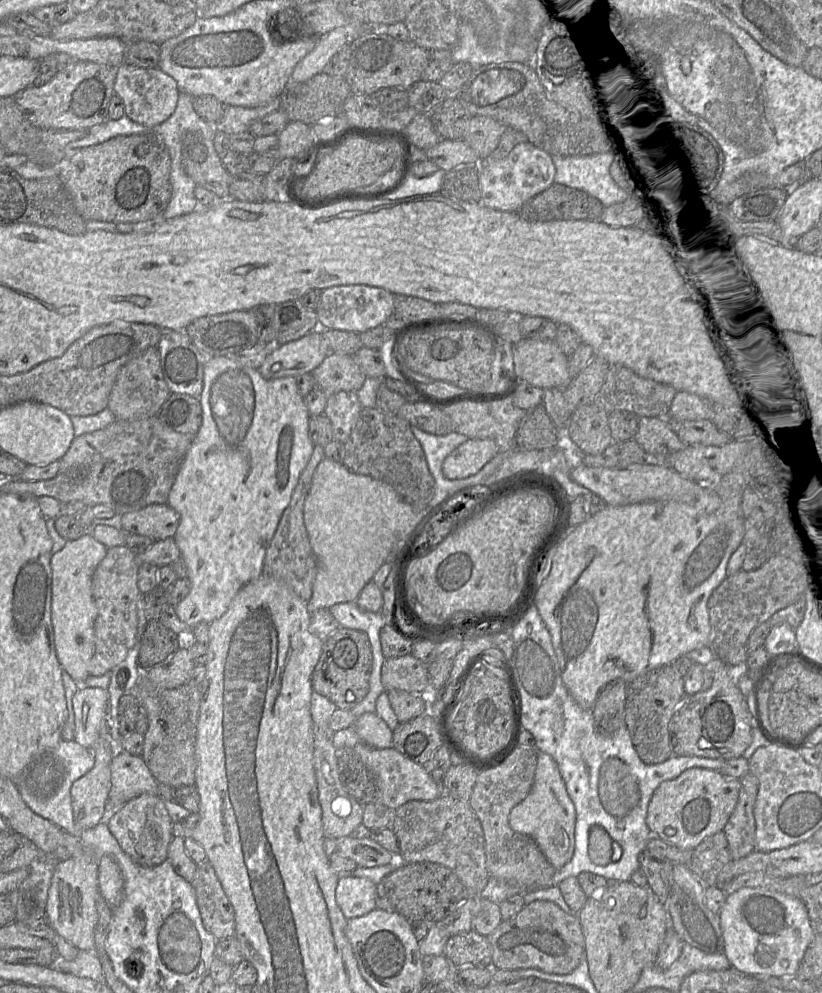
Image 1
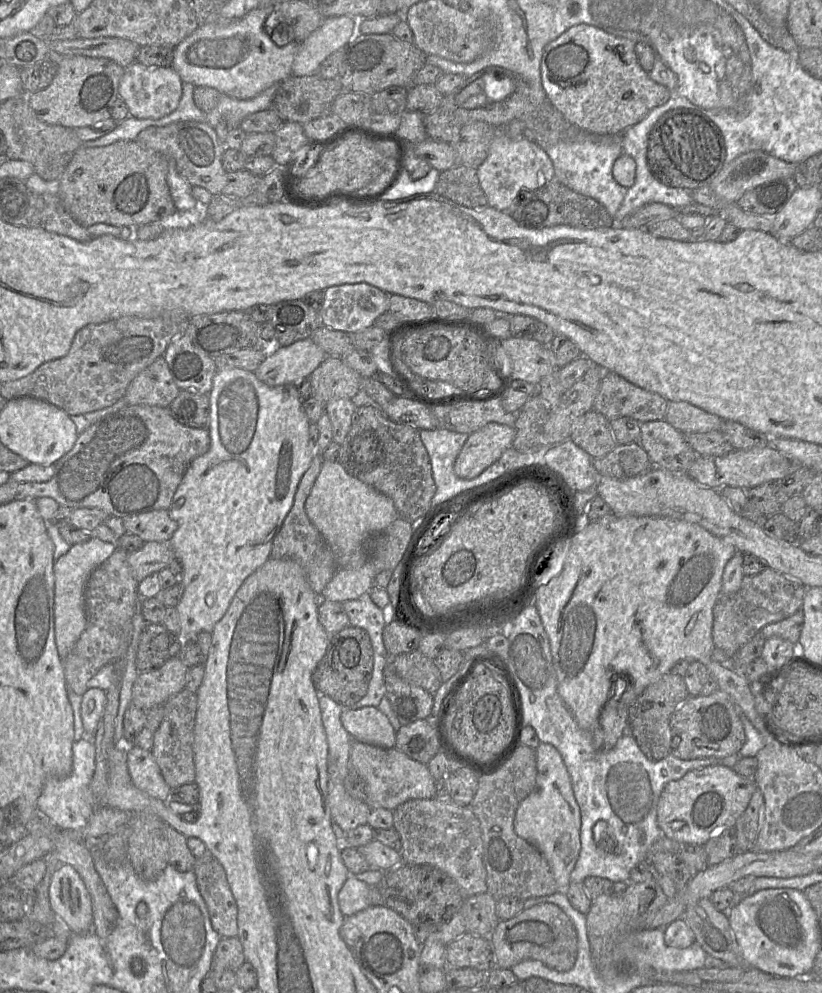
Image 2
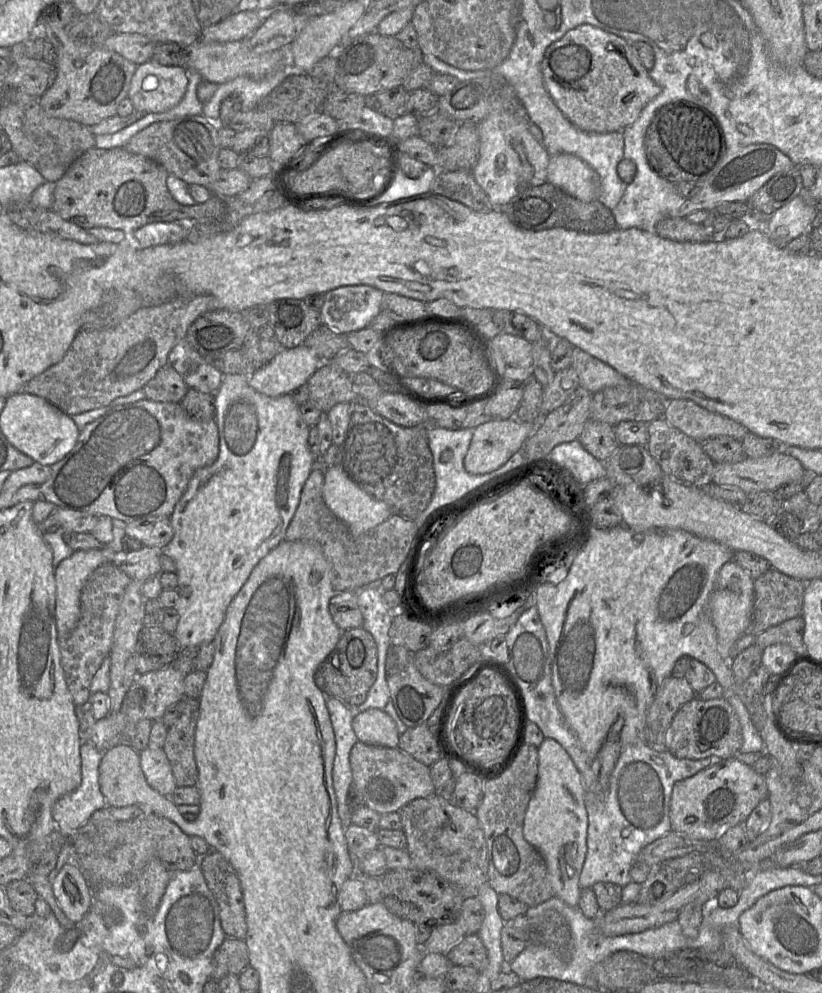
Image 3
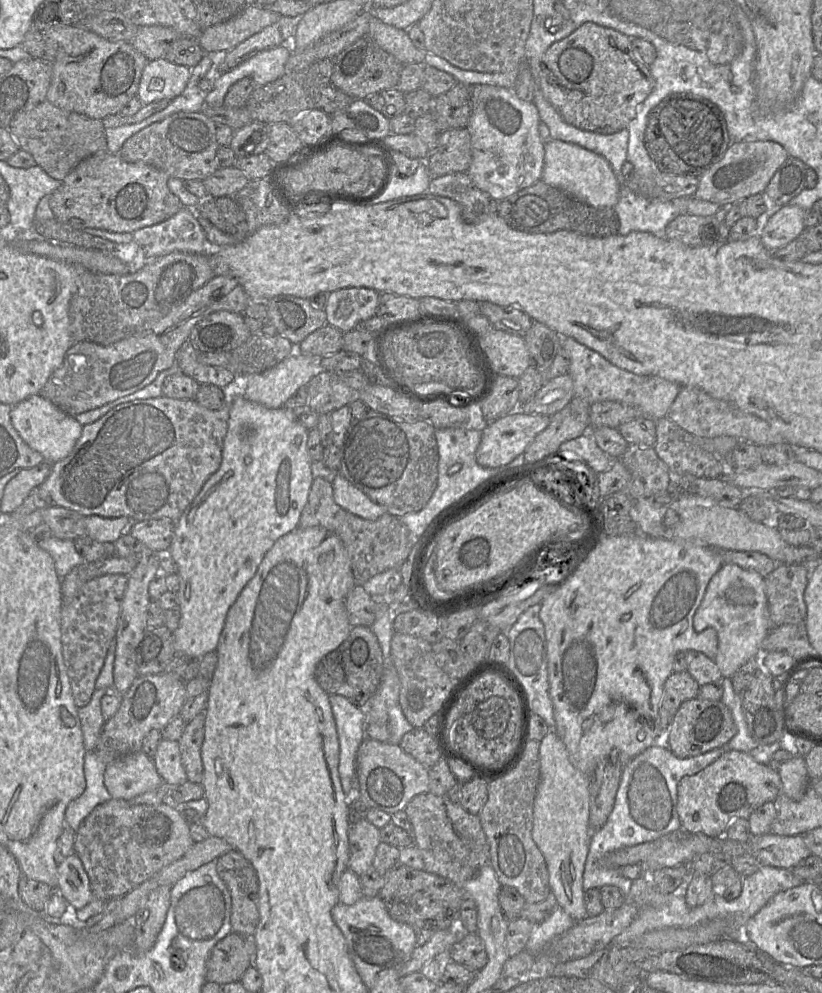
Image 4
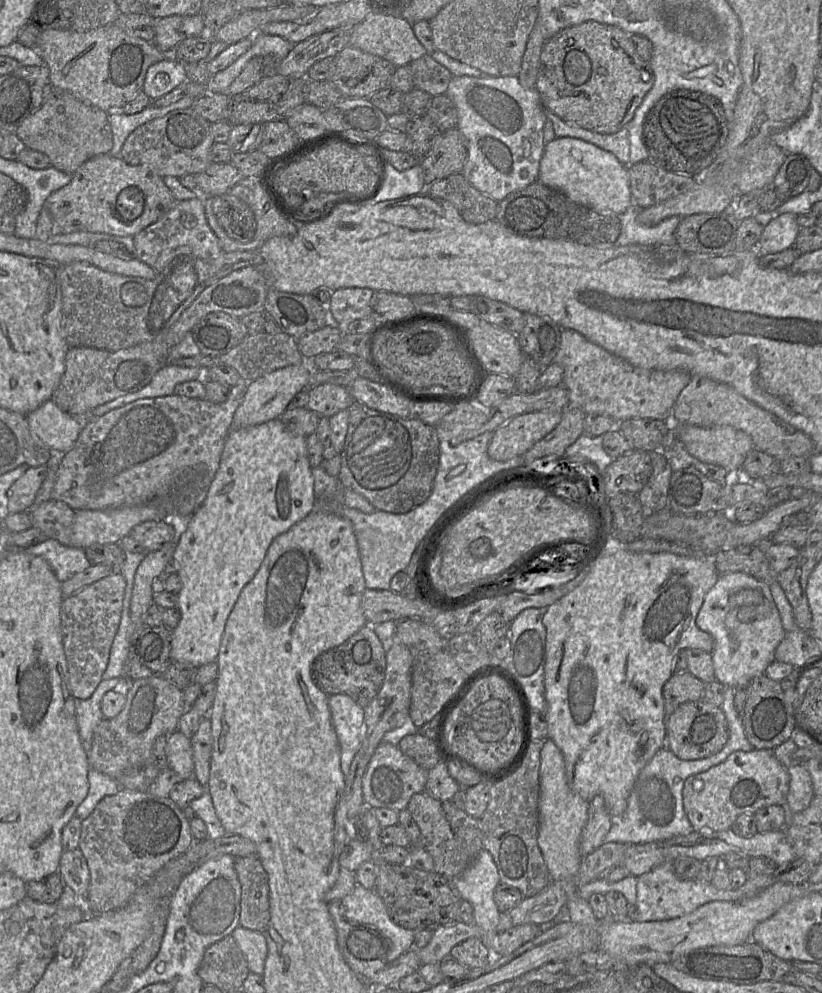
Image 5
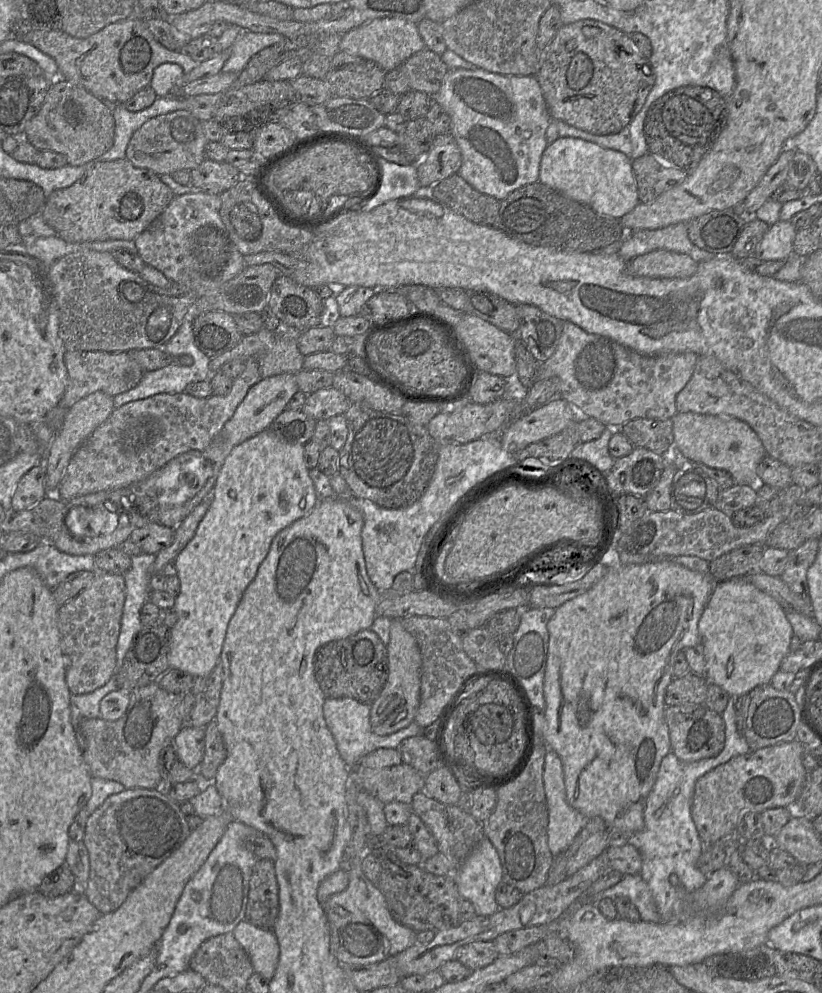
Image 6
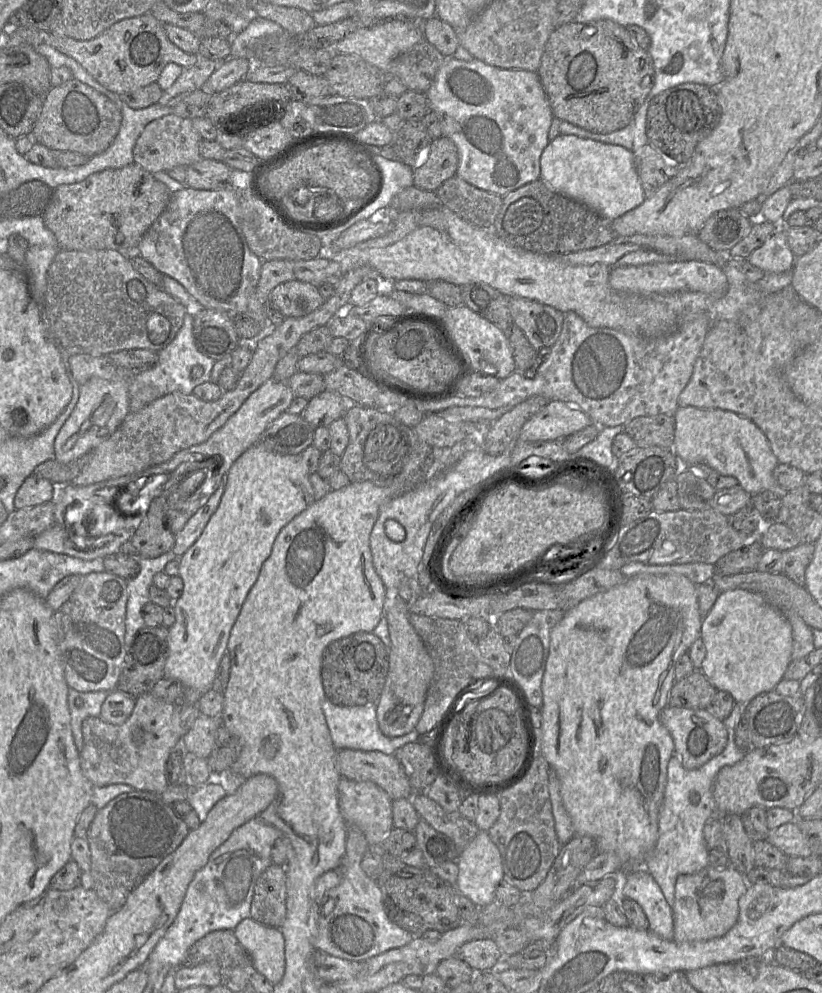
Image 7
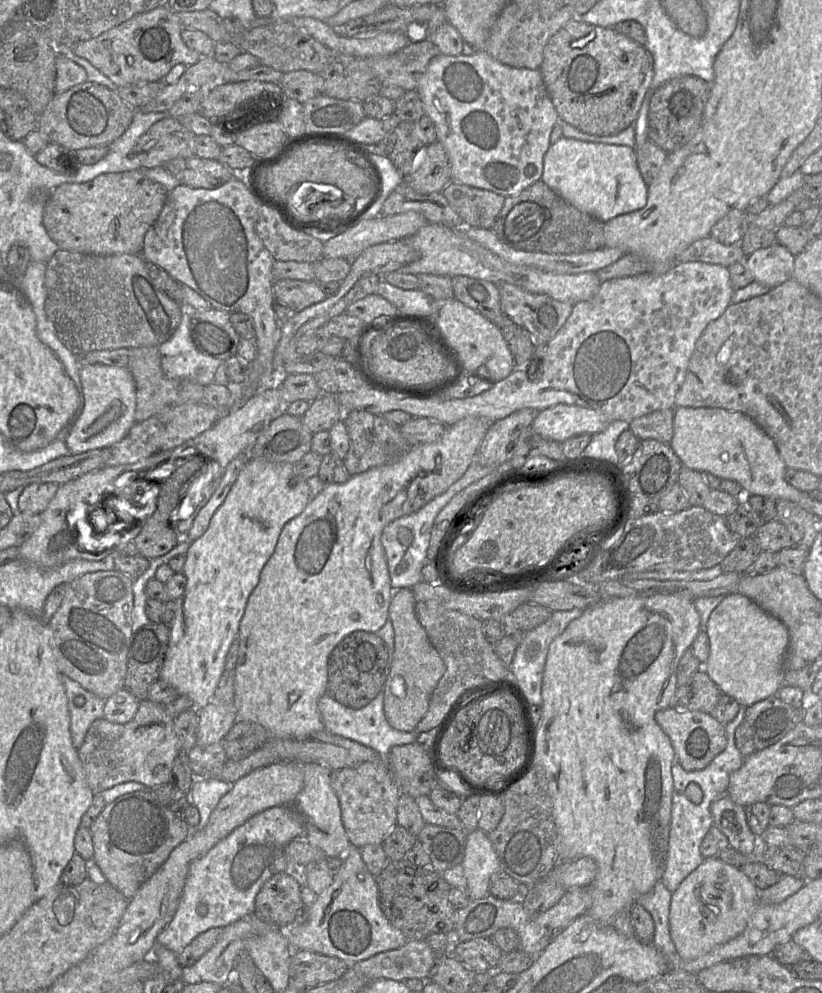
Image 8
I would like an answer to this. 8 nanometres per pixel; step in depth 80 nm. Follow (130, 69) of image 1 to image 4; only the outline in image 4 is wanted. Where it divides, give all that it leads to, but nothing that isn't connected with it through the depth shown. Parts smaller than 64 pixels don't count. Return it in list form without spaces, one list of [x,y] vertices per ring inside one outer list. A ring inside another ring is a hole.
[[[164,57],[148,61],[144,67],[136,96],[143,105],[162,99],[174,100],[184,91],[191,69],[169,62]]]

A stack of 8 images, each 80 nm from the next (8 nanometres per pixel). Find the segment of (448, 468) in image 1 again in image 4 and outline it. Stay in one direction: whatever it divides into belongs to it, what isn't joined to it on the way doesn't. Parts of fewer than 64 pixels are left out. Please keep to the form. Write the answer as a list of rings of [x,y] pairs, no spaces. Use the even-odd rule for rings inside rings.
[[[515,410],[493,422],[489,422],[482,431],[481,442],[476,450],[477,463],[484,468],[498,468],[511,463],[519,455],[524,454],[535,437],[547,428],[550,416],[526,414]]]

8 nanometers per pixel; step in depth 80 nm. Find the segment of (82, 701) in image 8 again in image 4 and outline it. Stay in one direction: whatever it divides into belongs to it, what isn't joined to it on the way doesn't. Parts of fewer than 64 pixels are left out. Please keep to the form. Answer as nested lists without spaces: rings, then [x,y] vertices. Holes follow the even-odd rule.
[[[114,687],[95,689],[89,703],[77,709],[83,743],[86,752],[94,751],[100,732],[105,723],[101,711],[101,698]]]

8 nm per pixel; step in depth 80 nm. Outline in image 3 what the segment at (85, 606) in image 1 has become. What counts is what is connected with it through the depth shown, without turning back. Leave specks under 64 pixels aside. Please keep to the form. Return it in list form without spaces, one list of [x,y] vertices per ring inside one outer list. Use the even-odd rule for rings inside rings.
[[[103,545],[98,549],[78,550],[63,559],[54,570],[55,577],[55,618],[57,627],[58,644],[66,640],[80,619],[80,596],[83,586],[91,573],[104,563],[110,562],[115,552],[108,546]]]

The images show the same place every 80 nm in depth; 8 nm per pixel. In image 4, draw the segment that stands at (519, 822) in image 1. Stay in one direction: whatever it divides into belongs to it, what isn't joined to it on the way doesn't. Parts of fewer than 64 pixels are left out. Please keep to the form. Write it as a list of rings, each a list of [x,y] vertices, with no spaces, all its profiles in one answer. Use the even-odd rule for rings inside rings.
[[[549,731],[540,741],[539,760],[539,784],[534,800],[532,838],[544,856],[550,891],[558,906],[574,921],[579,921],[587,917],[583,873],[591,837],[590,776],[573,766],[564,743],[555,731]]]

